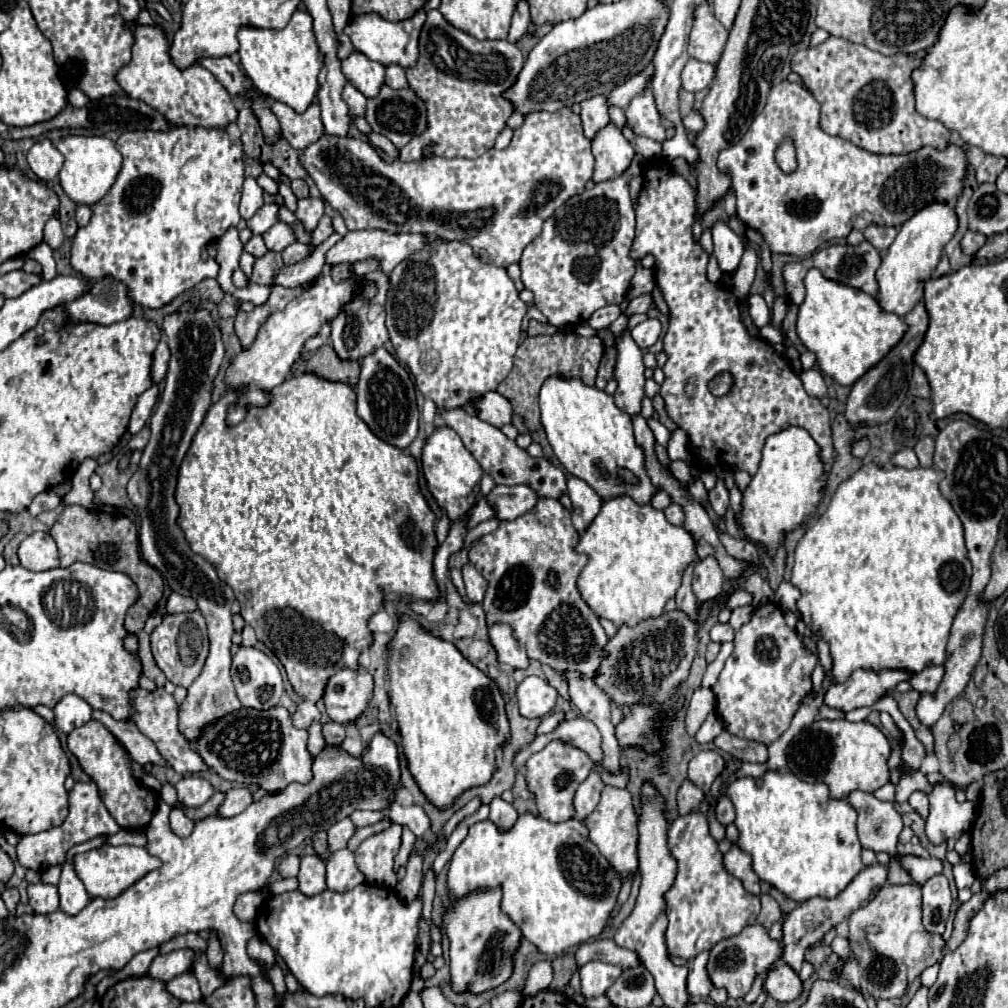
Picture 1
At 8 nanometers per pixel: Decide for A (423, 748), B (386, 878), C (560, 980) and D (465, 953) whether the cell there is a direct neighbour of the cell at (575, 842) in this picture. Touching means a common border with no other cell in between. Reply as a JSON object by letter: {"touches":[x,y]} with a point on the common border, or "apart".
{"A":"apart","B":"apart","C":{"touches":[563,953]},"D":{"touches":[500,904]}}

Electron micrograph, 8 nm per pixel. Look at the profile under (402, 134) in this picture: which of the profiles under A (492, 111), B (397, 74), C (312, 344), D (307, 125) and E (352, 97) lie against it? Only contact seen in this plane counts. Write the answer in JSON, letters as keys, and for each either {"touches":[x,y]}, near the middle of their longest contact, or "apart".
{"A":{"touches":[426,114]},"B":{"touches":[395,89]},"C":"apart","D":"apart","E":{"touches":[365,107]}}

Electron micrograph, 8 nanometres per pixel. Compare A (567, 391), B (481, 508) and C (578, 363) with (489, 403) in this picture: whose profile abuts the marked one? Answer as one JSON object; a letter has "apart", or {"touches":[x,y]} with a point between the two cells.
{"A":"apart","B":"apart","C":{"touches":[506,399]}}

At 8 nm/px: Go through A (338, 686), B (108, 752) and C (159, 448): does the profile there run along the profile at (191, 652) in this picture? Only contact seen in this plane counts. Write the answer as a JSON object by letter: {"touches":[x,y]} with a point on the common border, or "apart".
{"A":"apart","B":"apart","C":{"touches":[208,648]}}

